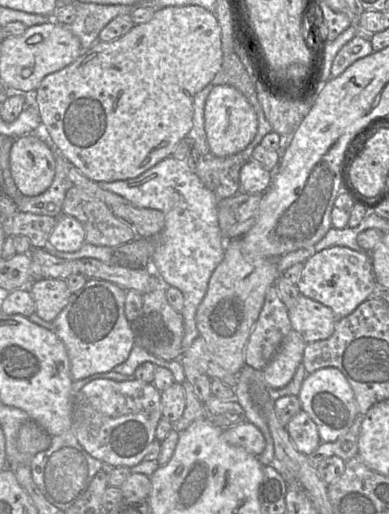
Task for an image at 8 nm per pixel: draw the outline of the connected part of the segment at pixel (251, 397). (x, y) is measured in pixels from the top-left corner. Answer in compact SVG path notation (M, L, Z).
M300 364L292 380L283 388L269 387L263 378L262 370L248 365L244 365L243 370L237 374L239 374L235 385L237 402L243 407L247 421L254 424L265 437L266 447L259 456L261 464L271 465L274 459L274 442L262 414L262 406L271 399L274 401L282 396L298 396L307 373Z

